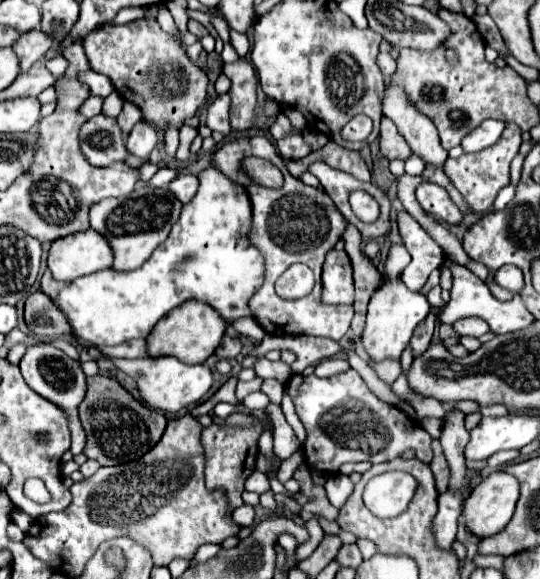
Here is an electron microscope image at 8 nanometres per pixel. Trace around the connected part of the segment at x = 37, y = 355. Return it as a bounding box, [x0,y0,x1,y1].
[20,344,86,454]

